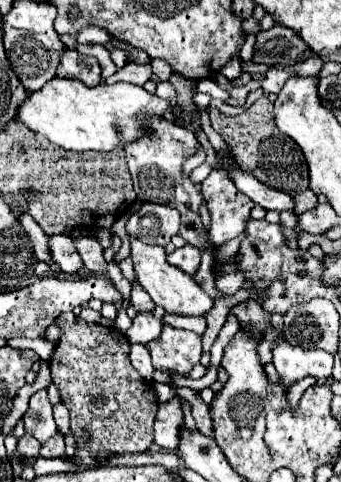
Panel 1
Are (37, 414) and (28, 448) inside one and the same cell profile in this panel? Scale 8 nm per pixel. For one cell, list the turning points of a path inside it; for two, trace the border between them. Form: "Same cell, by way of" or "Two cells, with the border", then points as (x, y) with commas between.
Two cells, with the border (26, 433), (29, 433), (32, 437), (38, 439), (38, 441), (40, 441), (41, 444)

